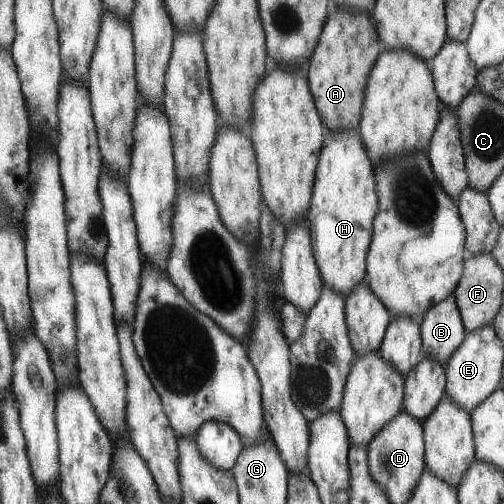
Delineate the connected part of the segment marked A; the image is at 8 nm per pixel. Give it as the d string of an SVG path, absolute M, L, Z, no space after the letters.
M336 8L333 12L327 14L327 18L321 26L321 34L317 38L317 44L313 48L313 54L308 58L306 79L315 108L322 116L327 130L335 130L335 132L339 132L339 130L357 130L367 75L373 64L375 64L377 56L384 50L385 46L377 36L374 22L367 14L353 14L349 10L341 10L340 8Z

